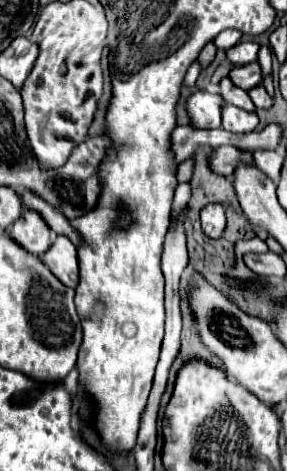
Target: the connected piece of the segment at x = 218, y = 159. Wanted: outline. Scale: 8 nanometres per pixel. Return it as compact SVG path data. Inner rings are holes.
M219 146L209 164L213 166L213 170L217 170L219 174L225 174L225 176L231 176L233 174L233 166L243 160L243 162L253 162L253 152L243 152L243 150L237 150L233 146Z

